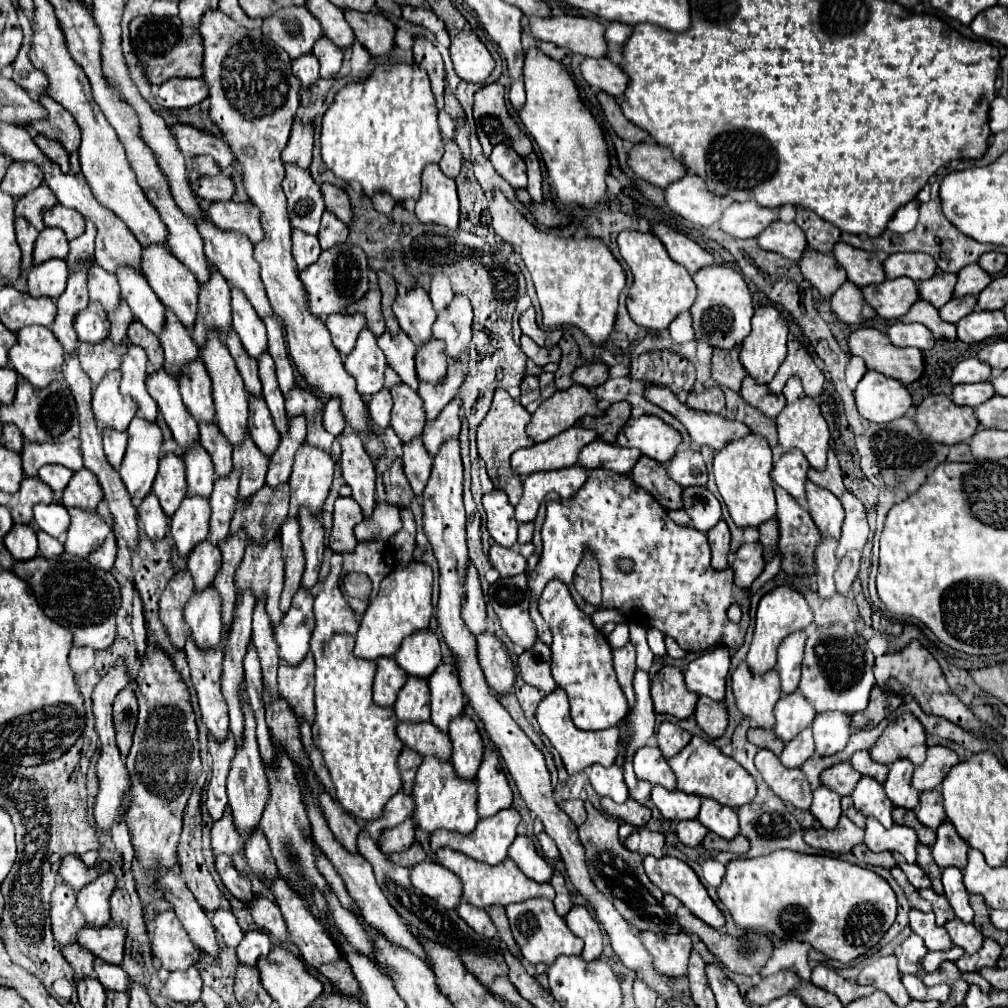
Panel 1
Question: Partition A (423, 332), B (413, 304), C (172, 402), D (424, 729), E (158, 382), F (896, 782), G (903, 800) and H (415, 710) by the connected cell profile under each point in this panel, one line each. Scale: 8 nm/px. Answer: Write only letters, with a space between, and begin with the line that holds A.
A B
C E
D
F G
H

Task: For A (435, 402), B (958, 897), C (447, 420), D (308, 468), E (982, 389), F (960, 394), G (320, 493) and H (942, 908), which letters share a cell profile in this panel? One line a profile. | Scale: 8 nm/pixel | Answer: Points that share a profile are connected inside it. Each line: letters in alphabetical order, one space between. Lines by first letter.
A
B
C
D G
E F
H

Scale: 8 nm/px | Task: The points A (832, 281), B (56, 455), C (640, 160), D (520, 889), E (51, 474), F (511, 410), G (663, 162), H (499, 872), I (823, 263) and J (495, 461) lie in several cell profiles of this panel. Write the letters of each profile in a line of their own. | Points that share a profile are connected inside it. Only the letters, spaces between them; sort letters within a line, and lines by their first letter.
A I
B
C G
D H
E
F J

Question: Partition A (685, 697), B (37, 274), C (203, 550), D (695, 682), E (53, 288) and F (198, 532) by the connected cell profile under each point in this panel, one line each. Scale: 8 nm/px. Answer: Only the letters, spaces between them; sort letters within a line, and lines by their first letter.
A
B E
C
D
F

